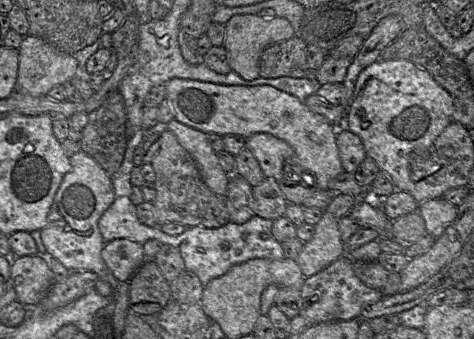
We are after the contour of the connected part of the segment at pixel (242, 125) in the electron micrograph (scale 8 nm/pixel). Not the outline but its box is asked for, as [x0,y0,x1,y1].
[166,78,344,190]

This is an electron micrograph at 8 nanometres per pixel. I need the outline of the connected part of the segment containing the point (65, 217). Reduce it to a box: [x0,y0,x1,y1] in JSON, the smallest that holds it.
[40,151,119,292]

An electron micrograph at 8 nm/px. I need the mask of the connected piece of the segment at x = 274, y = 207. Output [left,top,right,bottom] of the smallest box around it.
[252,179,288,220]

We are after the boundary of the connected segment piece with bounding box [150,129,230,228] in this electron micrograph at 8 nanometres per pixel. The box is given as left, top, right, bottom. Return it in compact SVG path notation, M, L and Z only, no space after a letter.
M169 129L160 134L159 150L150 164L155 172L156 196L152 203L157 210L157 227L175 222L188 227L219 228L230 221L226 195L217 195L208 188L193 158Z

